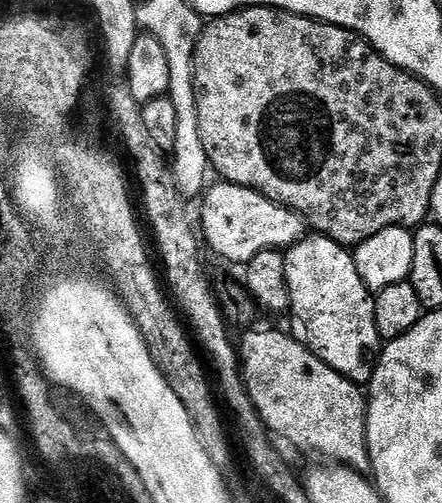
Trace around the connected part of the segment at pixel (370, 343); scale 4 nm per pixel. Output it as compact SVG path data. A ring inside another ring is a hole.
M322 235L304 236L286 250L284 275L287 280L288 295L290 297L289 313L295 316L295 325L299 329L307 329L307 333L298 334L297 339L317 359L321 359L333 371L342 377L352 379L370 378L375 372L375 363L381 352L381 338L377 331L375 318L375 299L372 290L367 288L361 275L357 271L352 250L338 245L333 239Z

